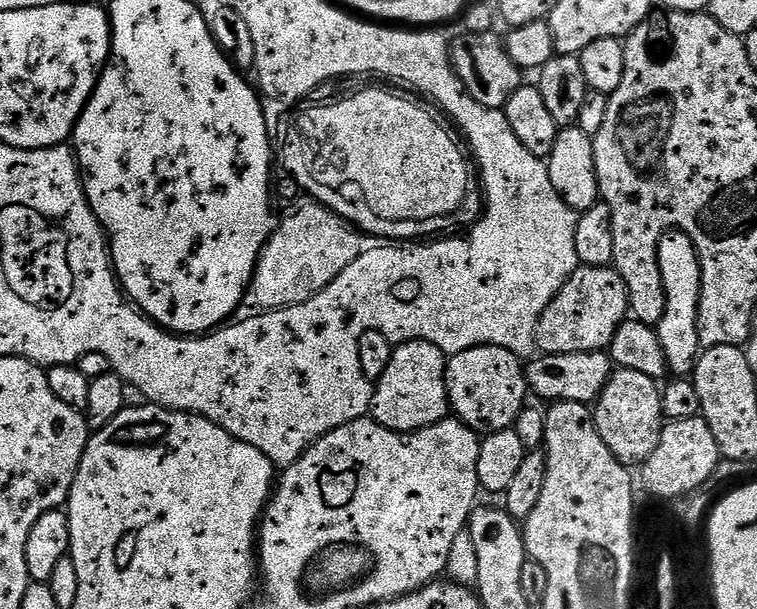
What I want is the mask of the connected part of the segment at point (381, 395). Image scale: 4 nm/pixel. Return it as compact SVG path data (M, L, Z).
M406 340L393 347L386 374L375 381L372 390L371 419L391 432L417 432L449 415L444 351L425 340Z

